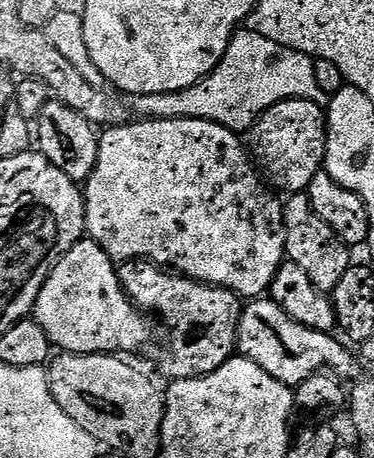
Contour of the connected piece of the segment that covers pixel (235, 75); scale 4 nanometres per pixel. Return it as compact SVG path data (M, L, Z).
M242 27L231 39L222 62L204 80L171 93L143 93L132 109L142 119L200 119L246 135L281 101L310 100L323 107L329 106L331 94L325 93L316 81L314 62L313 57L292 47L280 47L280 43L264 39L264 35L254 32L253 28Z

